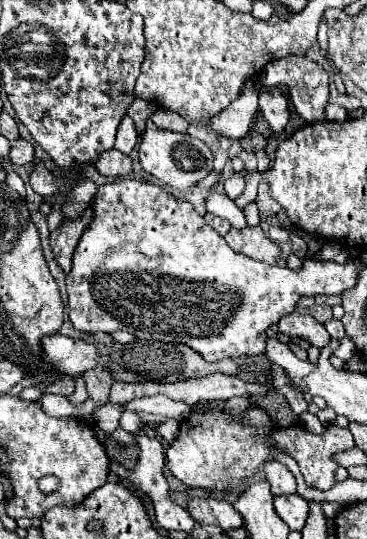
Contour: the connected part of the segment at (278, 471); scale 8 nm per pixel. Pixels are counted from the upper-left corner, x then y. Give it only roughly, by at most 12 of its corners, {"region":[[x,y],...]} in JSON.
{"region":[[285,465],[263,467],[273,495],[296,493],[295,478]]}

